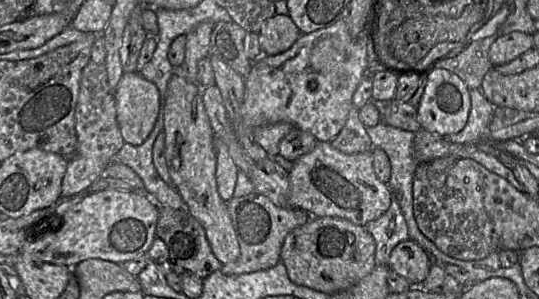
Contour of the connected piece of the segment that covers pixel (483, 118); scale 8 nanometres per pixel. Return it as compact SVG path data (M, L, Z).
M480 88L470 90L471 108L464 128L455 133L443 136L452 143L476 143L483 152L492 153L497 141L480 140L488 137L488 128L493 117L495 106L487 100Z

